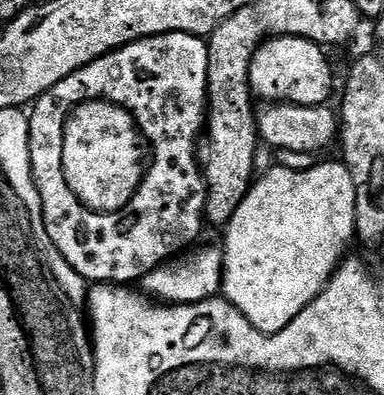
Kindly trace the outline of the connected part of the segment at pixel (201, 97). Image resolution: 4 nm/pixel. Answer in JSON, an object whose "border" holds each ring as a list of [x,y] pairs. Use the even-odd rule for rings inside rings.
{"border":[[[172,31],[171,33],[167,33],[166,35],[153,35],[150,39],[136,39],[133,43],[128,43],[125,47],[121,47],[117,51],[112,51],[111,53],[107,53],[103,57],[99,57],[95,61],[91,61],[91,65],[87,65],[83,69],[79,69],[75,73],[71,73],[71,77],[67,77],[63,81],[59,81],[59,85],[55,85],[52,87],[46,95],[41,96],[40,99],[36,100],[32,104],[31,114],[29,115],[29,144],[31,145],[31,169],[33,170],[33,176],[35,177],[35,185],[39,189],[39,197],[41,198],[41,208],[43,209],[43,221],[45,222],[45,232],[49,234],[51,237],[51,241],[55,245],[55,249],[59,249],[59,253],[63,253],[63,257],[67,257],[67,265],[71,265],[71,269],[75,269],[75,273],[79,273],[84,277],[90,284],[96,285],[99,283],[112,283],[114,285],[133,285],[137,282],[144,280],[144,277],[147,273],[151,273],[154,269],[165,262],[167,259],[172,259],[174,255],[180,255],[182,252],[186,250],[190,245],[196,244],[198,240],[197,238],[201,235],[201,226],[206,226],[207,220],[205,217],[205,202],[209,199],[207,197],[207,189],[205,188],[205,177],[203,174],[202,164],[199,162],[199,155],[197,159],[197,134],[202,134],[203,128],[207,123],[207,100],[209,97],[209,86],[207,85],[207,65],[209,64],[209,44],[206,42],[202,36],[199,35],[188,35],[187,33],[183,33],[182,31]],[[99,95],[105,95],[105,97],[111,97],[113,101],[121,101],[121,103],[125,103],[127,107],[131,107],[133,111],[135,111],[135,115],[133,115],[133,133],[139,137],[139,141],[141,141],[141,163],[139,163],[139,177],[137,177],[137,183],[135,183],[135,187],[133,187],[133,191],[131,191],[131,205],[129,205],[129,211],[127,213],[121,213],[121,215],[117,215],[117,217],[97,217],[97,215],[87,215],[85,211],[81,213],[81,209],[79,209],[79,205],[77,205],[77,201],[73,199],[73,195],[69,193],[69,189],[67,189],[67,185],[65,185],[65,181],[63,181],[63,175],[61,175],[61,125],[63,125],[63,117],[65,117],[65,113],[67,113],[67,109],[73,105],[73,103],[77,103],[81,97],[99,97]]]}

